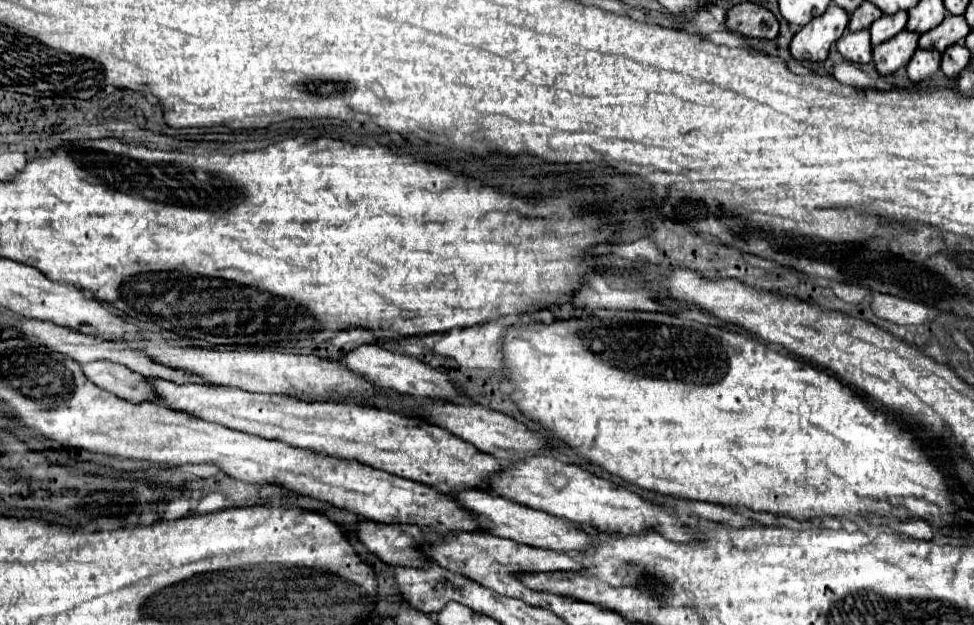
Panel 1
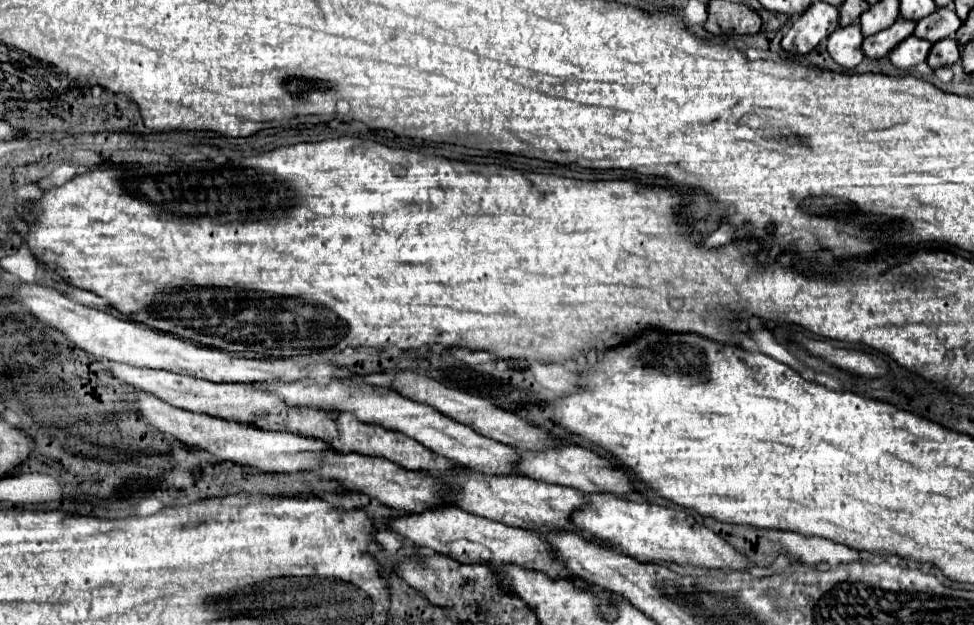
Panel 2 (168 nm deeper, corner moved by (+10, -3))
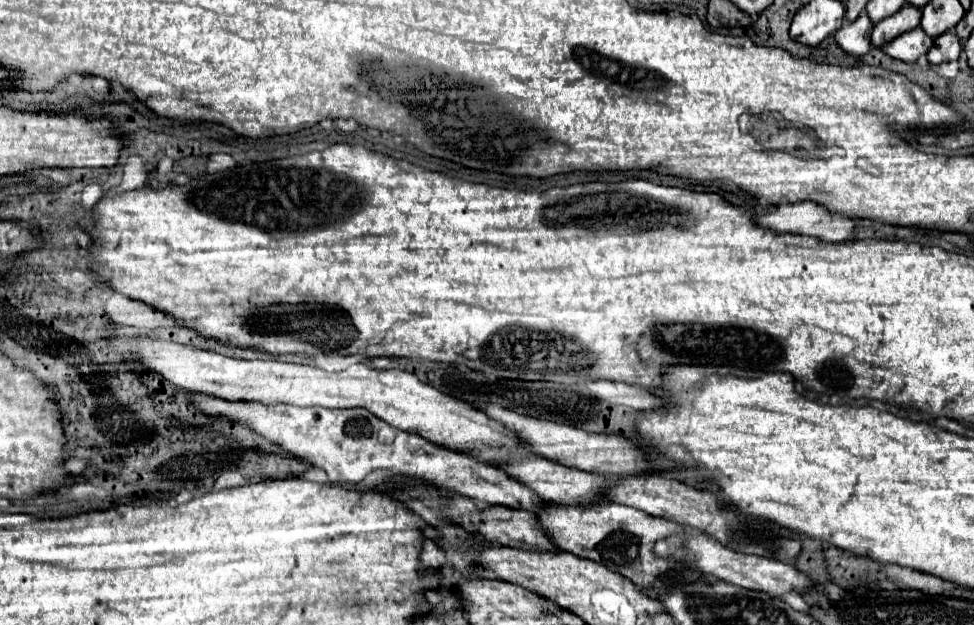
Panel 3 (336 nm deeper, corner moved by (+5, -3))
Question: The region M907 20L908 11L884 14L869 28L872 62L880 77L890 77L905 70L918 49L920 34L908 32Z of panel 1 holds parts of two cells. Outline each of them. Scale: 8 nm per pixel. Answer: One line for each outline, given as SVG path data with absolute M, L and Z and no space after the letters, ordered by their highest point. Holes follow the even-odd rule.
M900 11L891 15L884 14L884 16L875 20L869 28L872 47L891 40L896 34L906 29L907 20L908 11Z
M904 29L891 40L873 47L872 62L875 63L878 76L890 77L905 70L911 57L918 49L920 34Z

